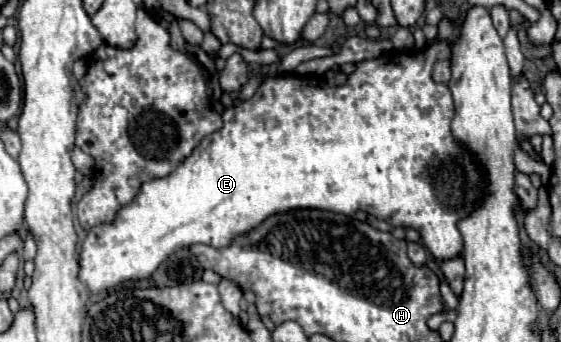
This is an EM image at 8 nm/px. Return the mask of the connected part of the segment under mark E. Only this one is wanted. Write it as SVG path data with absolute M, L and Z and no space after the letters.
M435 42L431 46L427 46L423 52L399 52L399 50L391 50L375 60L363 60L357 64L355 72L349 76L349 80L343 86L325 86L323 88L323 80L321 78L299 78L299 76L275 76L275 78L267 78L259 90L249 98L243 100L231 108L227 108L223 112L223 128L209 134L207 138L203 138L203 142L193 150L193 154L189 158L185 158L177 170L173 170L171 174L163 176L163 178L153 178L149 182L145 182L139 190L139 194L133 198L133 202L121 206L115 214L115 220L111 224L99 224L93 226L87 236L85 242L81 246L81 256L79 256L79 280L87 286L87 290L91 294L99 294L103 290L111 290L123 282L137 282L137 280L147 280L153 276L153 272L175 252L183 250L183 248L191 248L193 244L209 244L215 248L225 248L231 246L235 238L255 230L263 220L267 220L269 216L275 214L285 214L289 210L301 210L301 208L311 208L311 210L329 210L335 214L345 214L351 216L357 210L363 210L375 218L381 218L385 222L391 222L393 226L411 226L421 234L423 244L431 250L431 254L437 260L447 260L447 258L455 258L459 256L461 248L463 248L463 240L461 234L457 230L457 220L465 218L473 206L475 200L479 200L483 196L483 186L485 180L477 168L477 164L473 164L471 154L453 140L451 136L451 120L455 114L453 108L453 100L451 100L451 92L447 88L447 84L437 84L431 78L431 68L437 60L445 60L451 56L451 48L447 42Z

